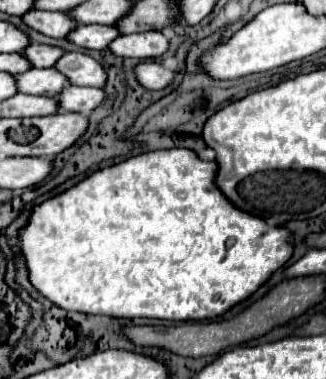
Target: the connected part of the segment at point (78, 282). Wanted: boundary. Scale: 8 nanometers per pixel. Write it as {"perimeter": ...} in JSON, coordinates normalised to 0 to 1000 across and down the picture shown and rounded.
{"perimeter":[[[509,393],[509,398],[454,398],[417,414],[399,414],[362,435],[319,441],[288,451],[282,462],[258,467],[227,493],[178,509],[172,520],[110,541],[92,562],[86,594],[55,609],[61,662],[80,683],[86,736],[117,773],[153,789],[196,821],[245,821],[276,831],[331,831],[356,842],[411,842],[411,836],[460,836],[460,842],[503,842],[503,847],[620,847],[656,842],[693,826],[724,799],[761,789],[828,726],[859,710],[896,673],[896,615],[871,599],[834,599],[798,573],[773,573],[767,562],[736,562],[718,541],[687,530],[675,499],[656,483],[663,430],[656,425],[613,425],[607,409],[583,393]]]}

